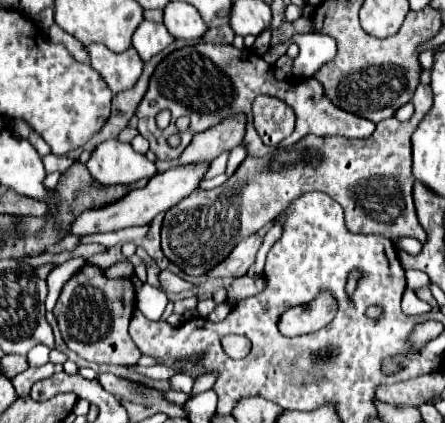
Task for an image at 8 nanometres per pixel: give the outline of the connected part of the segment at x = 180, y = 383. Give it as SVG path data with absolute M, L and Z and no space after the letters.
M175 375L175 377L171 379L171 389L189 393L189 391L193 389L193 383L195 383L195 379L189 377L189 375Z

